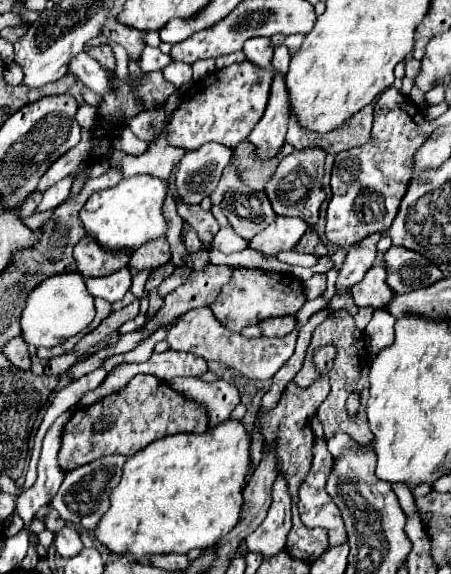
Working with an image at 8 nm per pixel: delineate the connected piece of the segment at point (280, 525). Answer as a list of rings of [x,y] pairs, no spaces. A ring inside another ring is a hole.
[[[279,474],[277,482],[273,484],[273,502],[271,502],[267,518],[261,522],[261,526],[255,532],[251,532],[245,538],[247,550],[259,552],[265,558],[271,558],[273,554],[285,550],[285,540],[289,530],[291,530],[289,484],[285,474]]]

